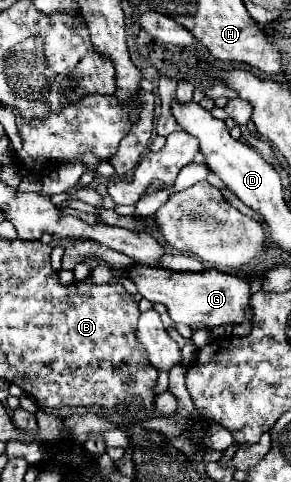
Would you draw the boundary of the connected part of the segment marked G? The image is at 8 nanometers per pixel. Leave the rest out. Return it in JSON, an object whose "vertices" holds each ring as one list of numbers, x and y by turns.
{"vertices":[[135,264,127,268,127,278,137,286,137,292,145,300,165,304,175,324,207,324,209,328,213,328,225,322,237,324,243,318,251,318,249,282,215,268,203,272,173,272]]}

